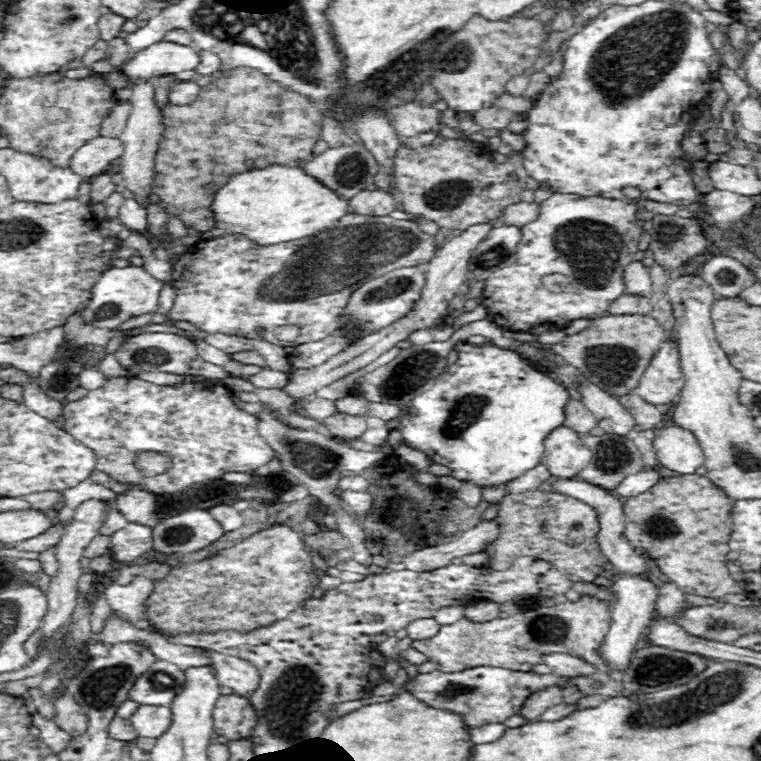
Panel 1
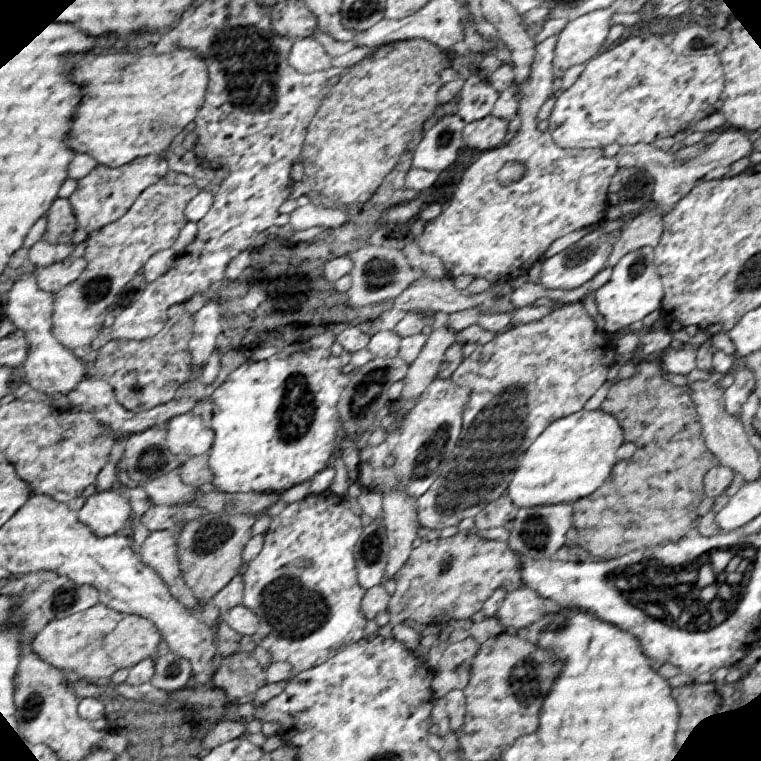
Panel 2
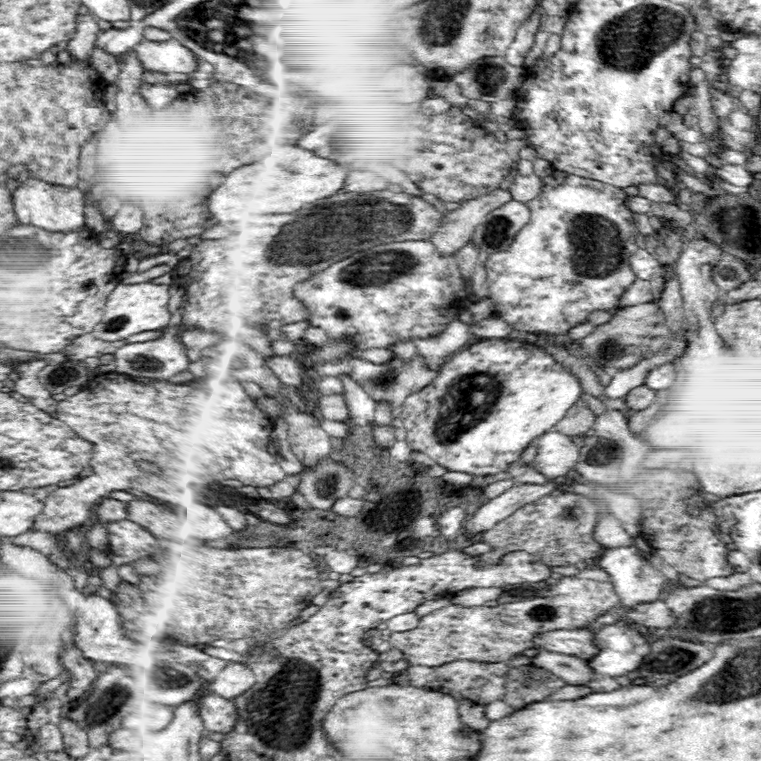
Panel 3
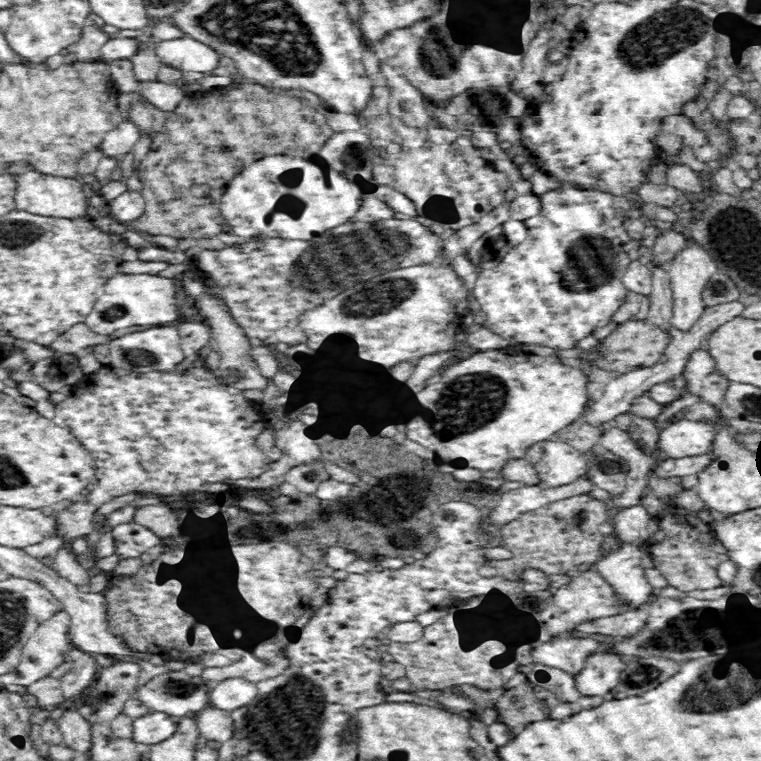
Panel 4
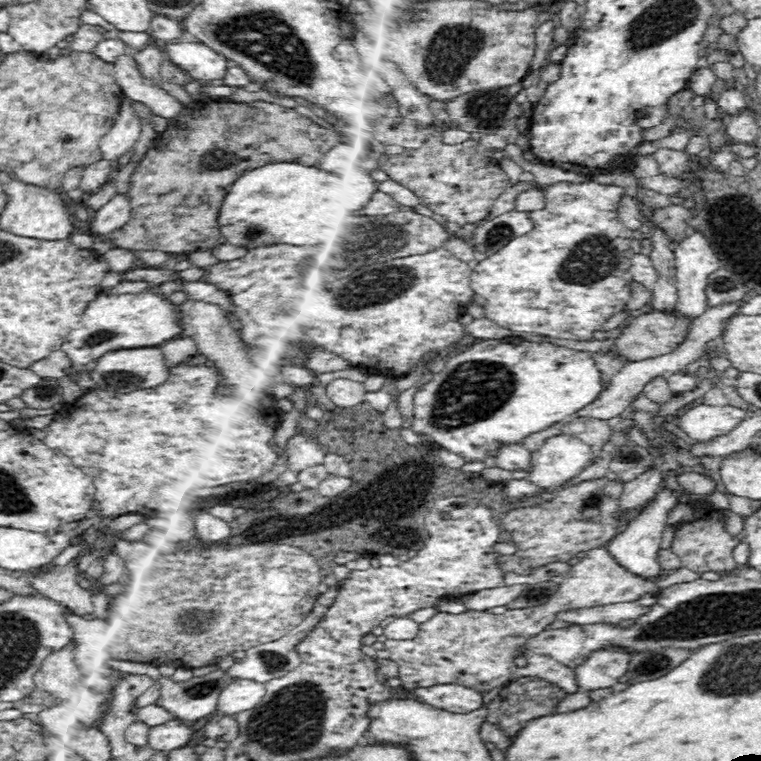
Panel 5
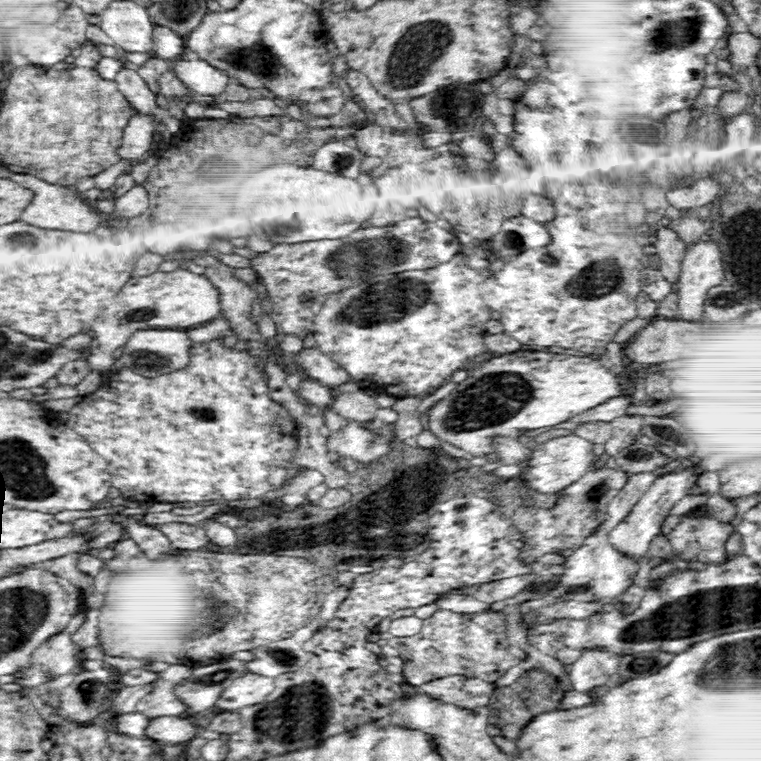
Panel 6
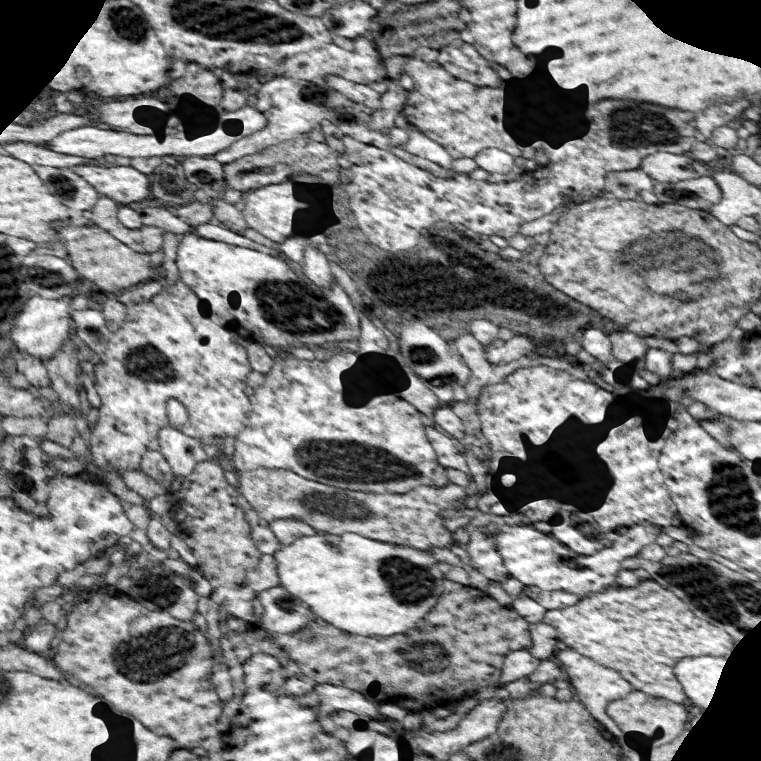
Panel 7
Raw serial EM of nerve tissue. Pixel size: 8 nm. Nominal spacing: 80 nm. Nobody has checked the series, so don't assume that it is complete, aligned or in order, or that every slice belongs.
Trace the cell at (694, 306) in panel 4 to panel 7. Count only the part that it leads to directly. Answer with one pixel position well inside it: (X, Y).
(40, 327)

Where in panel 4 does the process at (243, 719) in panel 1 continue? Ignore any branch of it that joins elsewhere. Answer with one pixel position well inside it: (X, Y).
(213, 725)

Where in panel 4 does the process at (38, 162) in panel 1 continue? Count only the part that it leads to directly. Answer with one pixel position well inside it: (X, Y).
(51, 197)

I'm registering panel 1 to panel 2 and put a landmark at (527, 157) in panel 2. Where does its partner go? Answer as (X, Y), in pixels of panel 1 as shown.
(128, 466)

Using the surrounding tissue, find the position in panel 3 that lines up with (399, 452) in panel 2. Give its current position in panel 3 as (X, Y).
(409, 292)

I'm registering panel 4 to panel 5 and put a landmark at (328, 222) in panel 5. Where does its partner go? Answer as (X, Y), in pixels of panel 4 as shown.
(323, 215)

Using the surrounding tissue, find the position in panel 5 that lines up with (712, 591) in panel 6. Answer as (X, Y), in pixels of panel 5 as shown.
(717, 597)

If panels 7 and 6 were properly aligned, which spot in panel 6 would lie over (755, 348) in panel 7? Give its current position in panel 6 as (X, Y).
(71, 589)

